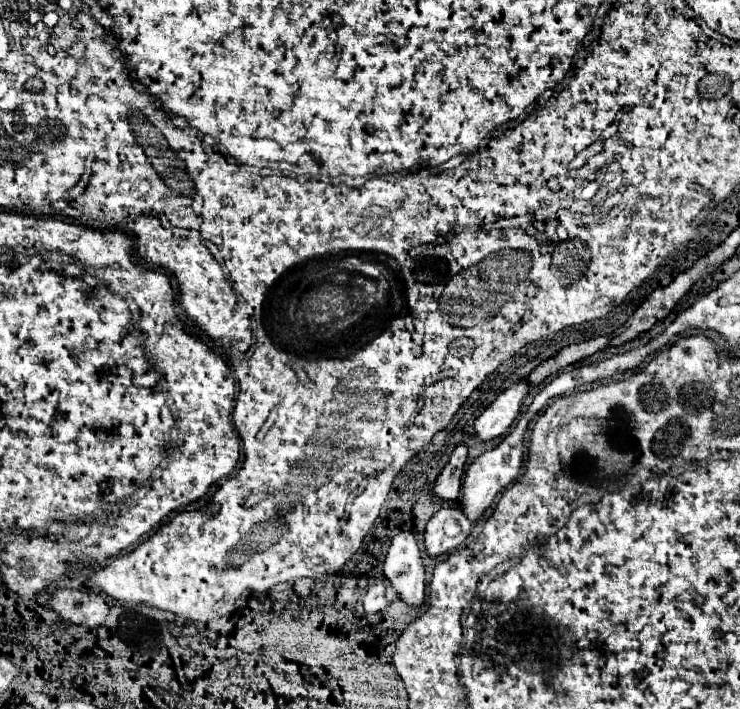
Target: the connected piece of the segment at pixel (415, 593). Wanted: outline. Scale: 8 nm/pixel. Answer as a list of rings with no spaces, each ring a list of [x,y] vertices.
[[[402,530],[392,538],[384,562],[384,576],[404,602],[412,606],[424,602],[426,570],[422,550],[412,530]]]

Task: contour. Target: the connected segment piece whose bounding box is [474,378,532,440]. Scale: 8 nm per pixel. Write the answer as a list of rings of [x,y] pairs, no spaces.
[[[526,378],[518,380],[510,388],[506,388],[474,422],[474,430],[480,440],[492,440],[508,432],[512,422],[516,420],[524,396],[530,392],[530,382]]]

